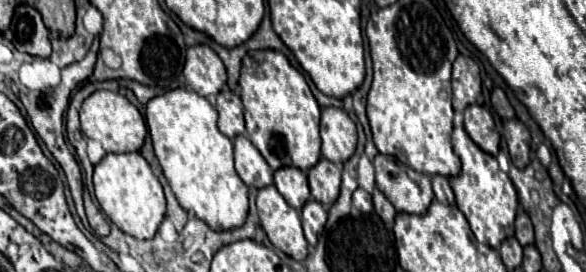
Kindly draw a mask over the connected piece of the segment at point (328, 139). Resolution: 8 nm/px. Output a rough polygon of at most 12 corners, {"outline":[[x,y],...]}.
{"outline":[[343,108],[321,110],[321,154],[345,162],[355,122]]}

